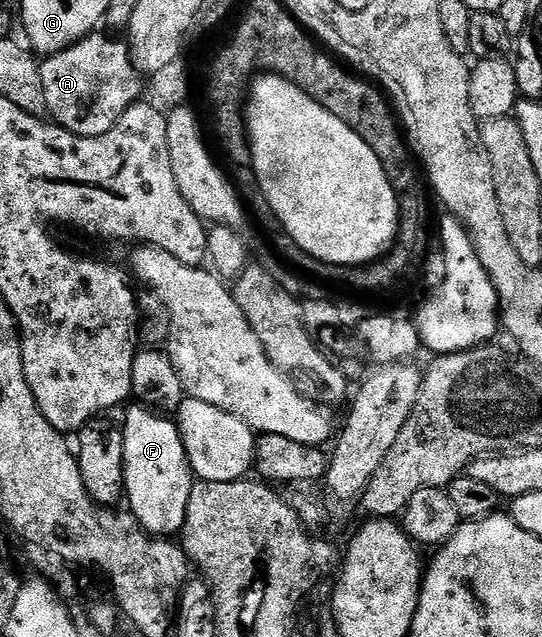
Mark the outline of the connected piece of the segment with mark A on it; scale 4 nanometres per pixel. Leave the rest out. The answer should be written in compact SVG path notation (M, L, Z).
M99 35L86 36L39 65L50 119L75 136L100 136L113 130L125 110L142 97L145 80L133 66L131 49L122 39Z

